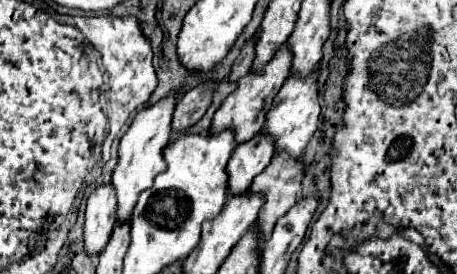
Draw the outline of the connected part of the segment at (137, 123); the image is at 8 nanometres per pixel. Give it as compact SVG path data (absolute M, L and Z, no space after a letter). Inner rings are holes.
M171 93L159 103L143 109L133 119L131 127L127 129L127 133L123 135L119 143L119 161L113 171L113 187L117 195L117 223L129 223L139 193L147 189L153 183L153 179L165 169L163 149L167 147L169 137L171 137L171 115L173 115L177 101L179 101L177 95Z

